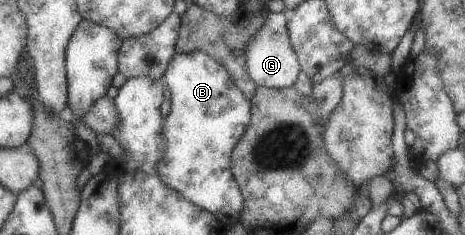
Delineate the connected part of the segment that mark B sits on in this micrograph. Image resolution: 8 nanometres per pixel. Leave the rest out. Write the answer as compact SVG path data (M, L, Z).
M192 51L191 53L175 53L170 60L166 68L166 72L162 74L164 80L166 80L168 85L168 90L170 92L170 111L165 116L164 120L164 140L166 140L166 150L162 156L162 160L158 162L156 168L156 174L159 176L160 180L168 186L168 188L176 191L179 195L182 195L189 203L200 207L202 210L208 211L210 214L218 214L218 216L228 216L228 218L238 218L238 214L241 214L243 209L243 196L238 188L237 182L234 180L231 171L231 152L233 146L238 142L240 135L246 130L248 123L250 122L250 109L251 102L236 88L236 85L232 82L230 76L228 76L227 70L211 55L200 51Z

